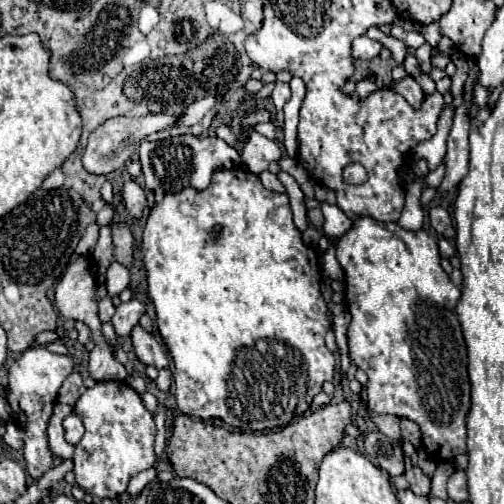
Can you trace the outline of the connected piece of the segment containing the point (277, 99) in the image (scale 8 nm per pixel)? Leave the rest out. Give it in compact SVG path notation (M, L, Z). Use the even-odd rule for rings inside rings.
M276 81L276 85L274 85L274 91L272 91L272 101L274 101L274 105L276 105L276 109L280 111L282 109L282 105L288 101L288 97L290 97L290 87L288 87L288 83L280 83L280 81Z

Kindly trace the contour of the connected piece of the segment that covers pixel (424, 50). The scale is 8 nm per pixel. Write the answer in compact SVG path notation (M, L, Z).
M426 43L426 45L422 45L422 47L418 47L416 49L416 53L414 53L414 57L418 59L418 65L420 65L420 69L422 69L422 73L430 73L432 71L432 63L430 63L430 57L432 57L432 53L430 53L430 45Z

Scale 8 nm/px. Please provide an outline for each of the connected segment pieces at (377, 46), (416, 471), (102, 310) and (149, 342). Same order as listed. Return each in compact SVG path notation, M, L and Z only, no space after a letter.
M366 35L358 37L354 43L352 43L352 55L356 59L372 59L376 55L380 55L380 51L384 49L384 45L380 41L372 41L368 39Z
M408 467L404 475L410 483L410 489L416 495L428 495L430 493L430 479L426 477L426 473L420 467Z
M107 294L98 303L98 314L102 323L110 321L113 313L115 313L115 307L112 304L112 298Z
M136 325L130 333L132 337L132 347L136 357L144 363L144 365L154 365L156 369L168 367L168 355L162 349L162 345L148 333L144 331L140 325Z

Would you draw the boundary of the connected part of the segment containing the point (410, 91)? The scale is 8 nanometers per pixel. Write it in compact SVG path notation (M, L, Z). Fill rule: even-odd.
M406 77L406 79L402 79L398 85L394 85L392 87L396 93L400 93L410 105L414 105L414 107L420 107L420 103L422 103L422 99L424 99L424 93L422 93L422 87L412 79L412 77Z

